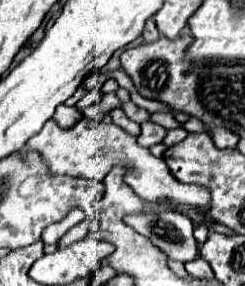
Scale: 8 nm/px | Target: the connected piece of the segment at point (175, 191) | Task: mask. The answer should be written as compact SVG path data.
M82 118L74 128L60 130L54 120L48 120L44 128L26 142L26 148L38 152L46 164L48 174L54 176L66 174L74 178L90 178L102 182L114 164L122 164L128 168L124 176L126 184L130 184L134 194L140 196L144 202L148 204L166 202L174 210L190 216L194 224L214 222L214 218L210 216L210 192L206 188L194 184L182 184L174 180L174 176L168 172L166 162L162 158L154 158L148 148L142 148L136 142L134 136L114 126L112 122L92 122Z

